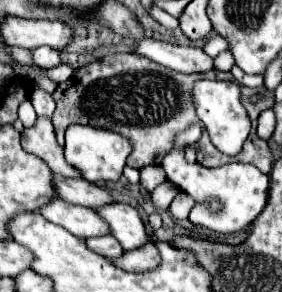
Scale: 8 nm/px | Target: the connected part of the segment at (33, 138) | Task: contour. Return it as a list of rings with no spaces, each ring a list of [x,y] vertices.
[[[38,117],[32,127],[24,127],[24,131],[22,131],[22,147],[28,153],[38,155],[50,167],[52,173],[62,175],[62,177],[80,177],[80,173],[76,173],[64,161],[62,147],[56,143],[54,125],[52,125],[50,117]]]

